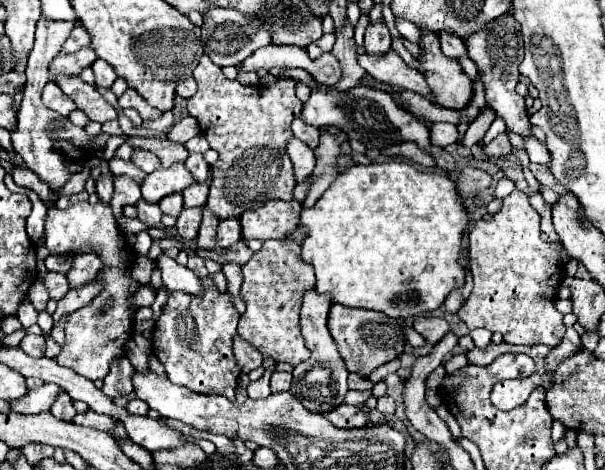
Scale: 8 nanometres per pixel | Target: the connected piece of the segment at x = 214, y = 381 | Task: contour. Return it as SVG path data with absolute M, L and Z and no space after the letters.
M210 276L200 278L200 282L206 288L200 296L168 292L168 302L152 330L152 352L164 364L172 384L182 384L198 394L220 394L234 400L240 366L232 354L232 336L240 314L232 306L230 294L220 294Z

